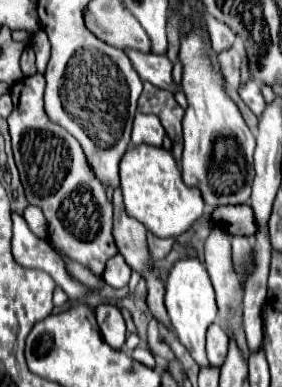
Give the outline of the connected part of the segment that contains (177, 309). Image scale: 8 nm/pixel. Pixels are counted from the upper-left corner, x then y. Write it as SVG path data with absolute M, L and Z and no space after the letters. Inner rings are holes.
M183 257L177 259L165 279L165 307L173 325L173 331L177 333L179 341L189 349L191 357L199 365L209 365L205 357L205 331L217 317L217 303L213 285L209 281L205 265L197 257Z

